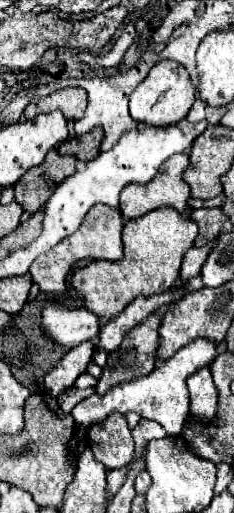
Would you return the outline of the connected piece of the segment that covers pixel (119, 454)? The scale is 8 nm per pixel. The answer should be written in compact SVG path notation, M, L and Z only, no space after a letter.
M112 414L104 424L96 424L96 428L88 432L88 444L96 460L100 460L108 470L124 468L134 458L132 430L120 414Z

